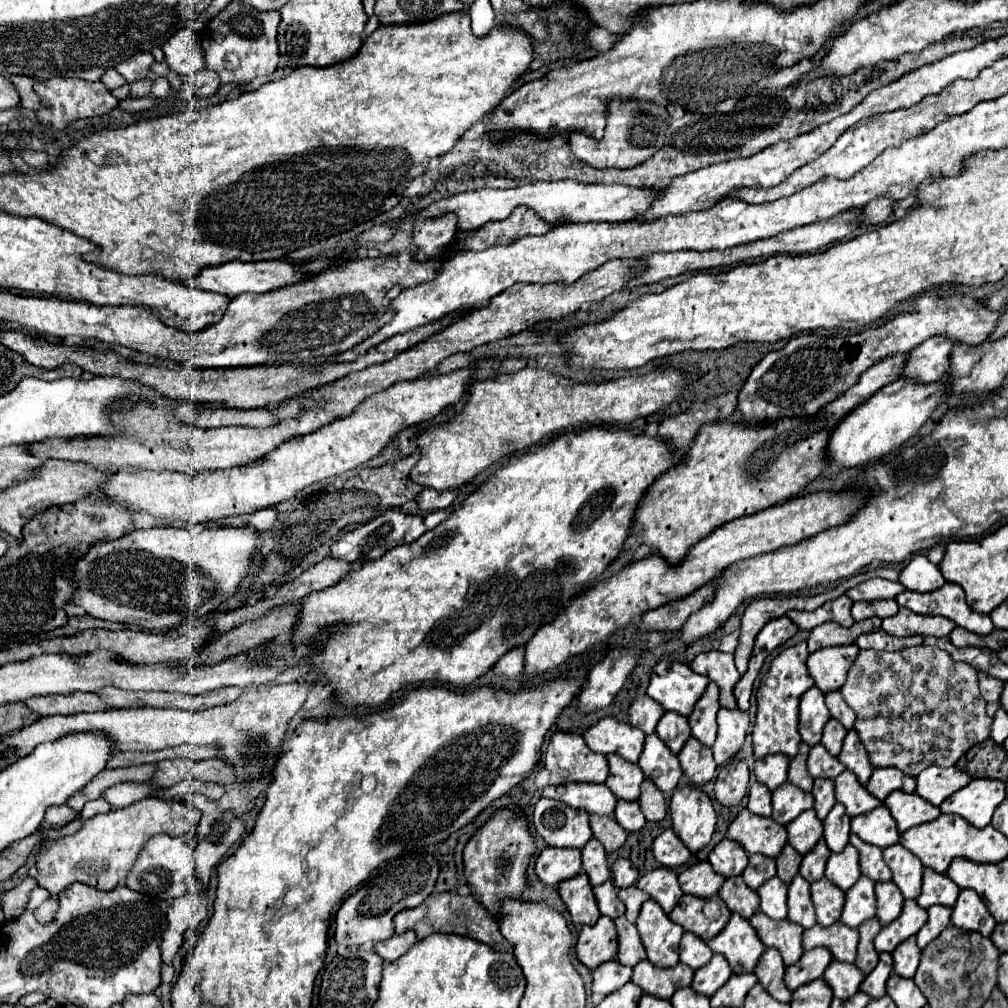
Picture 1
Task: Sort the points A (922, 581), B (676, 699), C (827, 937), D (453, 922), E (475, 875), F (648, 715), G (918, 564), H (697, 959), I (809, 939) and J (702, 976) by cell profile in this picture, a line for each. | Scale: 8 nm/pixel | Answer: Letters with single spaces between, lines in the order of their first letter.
A G
B
C I
D
E
F
H
J

